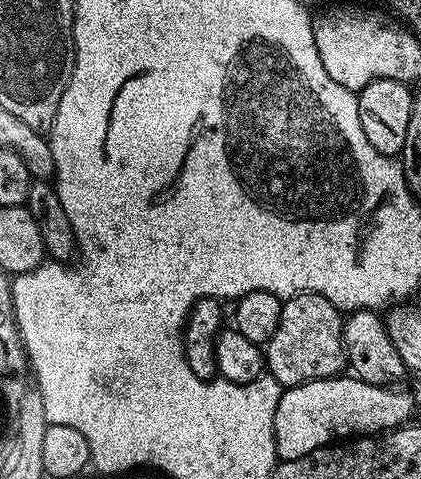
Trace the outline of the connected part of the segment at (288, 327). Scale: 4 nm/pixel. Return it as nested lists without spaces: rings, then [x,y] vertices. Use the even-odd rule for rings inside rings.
[[[297,294],[294,298],[284,299],[281,303],[279,328],[275,328],[275,336],[271,336],[271,340],[264,343],[263,346],[268,377],[277,381],[282,388],[298,386],[311,380],[338,377],[347,366],[345,345],[341,343],[342,325],[342,311],[335,309],[323,296],[318,294]]]

